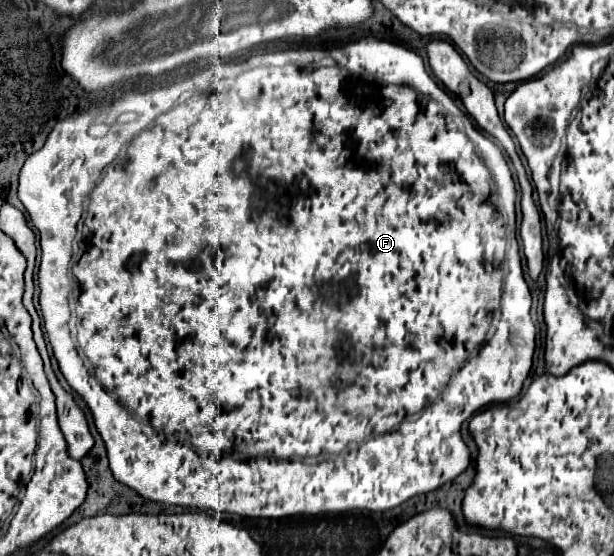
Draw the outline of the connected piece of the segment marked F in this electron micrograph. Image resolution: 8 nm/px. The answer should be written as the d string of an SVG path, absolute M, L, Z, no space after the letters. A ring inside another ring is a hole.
M363 37L359 41L345 45L345 47L333 47L333 49L329 49L329 53L325 49L319 49L319 53L313 51L313 53L309 53L309 61L303 63L303 65L295 65L295 63L286 65L286 61L288 63L288 50L253 54L244 62L237 63L228 62L228 57L214 57L211 61L196 61L196 68L199 68L200 71L195 79L189 79L189 81L197 81L197 89L191 95L189 95L189 85L187 85L187 91L181 93L181 89L183 89L181 83L173 83L169 87L159 87L159 89L151 89L151 91L127 91L119 99L115 99L113 103L105 103L105 105L93 103L85 111L77 111L77 113L73 113L73 117L65 117L63 121L59 121L53 127L53 131L49 133L45 145L39 151L31 153L25 161L23 169L21 169L19 199L29 213L33 227L39 229L39 243L41 243L41 251L43 251L41 265L39 265L39 289L41 289L39 305L41 305L45 329L47 329L47 335L49 335L49 343L51 343L53 353L59 361L59 369L61 369L65 381L71 385L71 389L85 401L85 405L93 413L95 427L97 427L101 439L105 441L105 449L107 449L109 467L113 471L113 477L117 481L125 483L127 487L135 489L141 497L145 497L149 501L159 501L159 503L167 503L167 505L181 505L181 507L197 507L199 511L235 513L235 515L251 517L251 519L281 519L281 517L293 517L293 515L345 513L345 511L353 511L353 509L387 511L387 509L393 509L393 507L405 503L407 499L411 499L415 495L435 491L441 485L453 481L459 473L463 473L469 465L469 449L463 443L461 431L459 431L463 421L467 421L475 411L479 411L479 409L483 409L491 403L507 403L507 401L515 399L521 393L523 381L529 375L531 359L533 359L533 351L535 351L535 325L533 325L531 315L529 315L531 293L529 293L528 284L525 283L516 237L515 202L517 191L515 191L515 183L513 177L511 177L509 165L503 157L503 151L499 149L497 143L493 143L491 139L488 139L476 128L469 115L461 111L455 105L454 99L451 99L435 83L435 79L427 73L423 59L417 53L413 53L413 51L401 47L401 45L395 45L391 41L375 39L375 37ZM331 51L335 51L333 53L335 57L329 55ZM341 55L343 55L343 59L353 57L353 63L357 63L355 59L361 57L359 63L363 63L363 65L359 65L357 69L345 67L345 65L339 63ZM95 125L103 125L101 133L95 131ZM139 133L141 133L141 137L153 137L153 133L155 133L155 151L145 153L145 157L133 157L133 149L137 149L137 135ZM87 183L91 187L95 183L97 185L91 190L87 189ZM255 457L265 457L265 459L271 459L271 461L249 461L249 459L255 459Z

